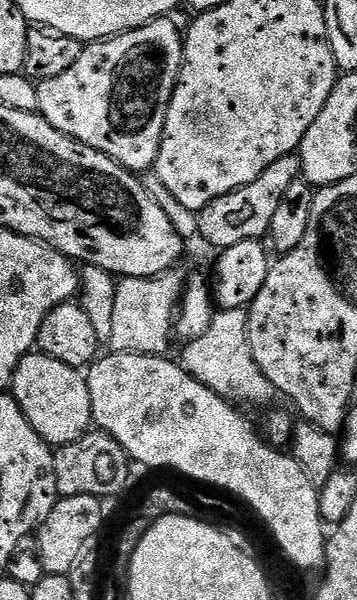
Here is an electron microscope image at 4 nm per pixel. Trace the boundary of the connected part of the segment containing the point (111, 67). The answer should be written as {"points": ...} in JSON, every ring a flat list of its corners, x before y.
{"points":[[160,17,129,33,85,44,74,67,62,71,62,75,57,75,55,79,46,79,37,84,36,112,46,119,46,123,50,123,50,127,54,127,54,131,62,131,62,135,73,137,86,147,94,147,94,151,102,151,102,155,114,159,130,173,143,174,156,164,166,111,174,95,183,54,182,29,168,17]]}

